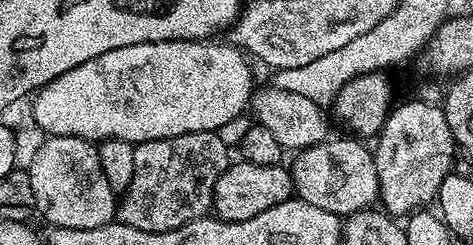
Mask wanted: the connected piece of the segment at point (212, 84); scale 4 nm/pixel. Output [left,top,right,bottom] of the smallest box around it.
[31,39,254,145]

